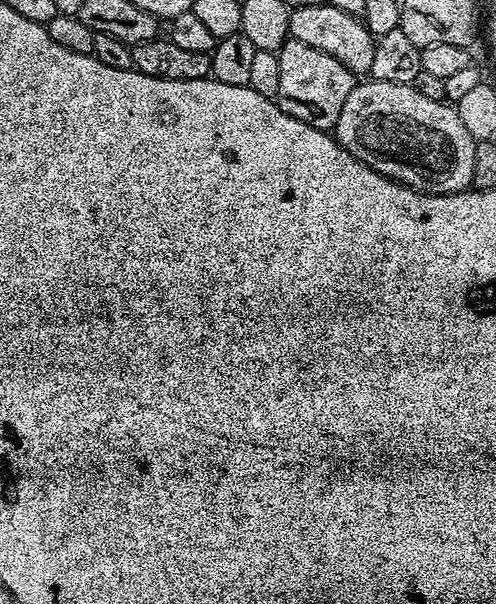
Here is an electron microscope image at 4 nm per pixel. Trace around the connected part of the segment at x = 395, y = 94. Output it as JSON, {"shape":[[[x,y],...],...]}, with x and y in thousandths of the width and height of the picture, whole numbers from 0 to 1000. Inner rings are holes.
{"shape":[[[786,134],[720,136],[718,146],[698,161],[690,187],[681,192],[681,207],[673,212],[673,228],[722,267],[746,273],[762,286],[813,310],[833,310],[857,323],[905,323],[940,316],[952,310],[956,293],[956,247],[962,232],[940,220],[931,194],[923,194],[917,175],[901,167],[873,167],[867,161],[843,154],[827,137],[788,137]]]}

